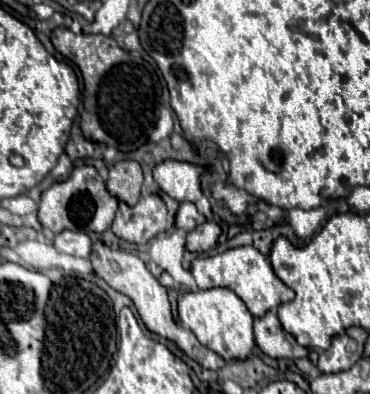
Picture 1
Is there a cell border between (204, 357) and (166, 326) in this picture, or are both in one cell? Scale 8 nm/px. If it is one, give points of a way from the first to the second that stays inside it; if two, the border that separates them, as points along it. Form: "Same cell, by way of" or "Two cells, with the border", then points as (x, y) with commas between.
Same cell, by way of (194, 353)

